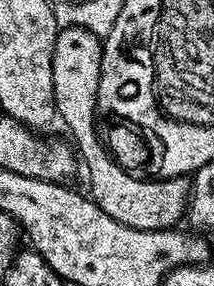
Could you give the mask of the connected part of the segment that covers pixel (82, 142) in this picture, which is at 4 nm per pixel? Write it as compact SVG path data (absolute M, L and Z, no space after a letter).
M67 26L57 31L51 60L56 112L59 121L64 122L74 138L73 147L83 170L86 170L89 197L111 219L127 227L138 228L140 231L173 229L183 221L187 213L191 179L187 175L165 179L136 178L116 163L99 136L96 121L102 54L101 37L88 29Z

